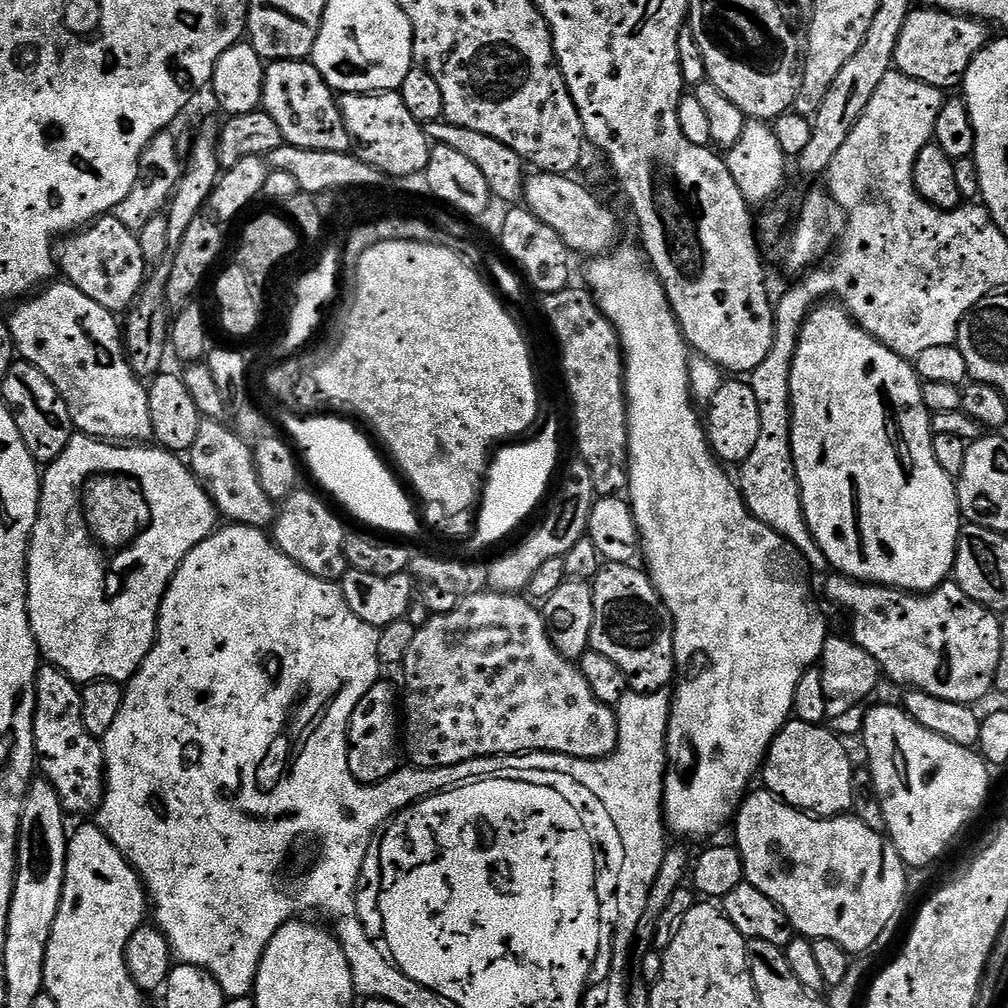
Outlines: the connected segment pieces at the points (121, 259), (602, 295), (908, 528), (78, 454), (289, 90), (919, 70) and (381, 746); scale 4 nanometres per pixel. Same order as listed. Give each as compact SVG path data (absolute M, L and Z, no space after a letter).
M114 214L93 220L83 230L63 237L58 244L58 268L62 276L64 272L63 279L82 290L86 298L117 314L127 313L135 304L146 279L139 235L122 226Z
M639 247L622 248L618 252L601 254L589 259L588 284L596 304L604 317L616 327L620 346L624 349L624 394L628 401L628 487L626 499L632 508L634 522L640 535L640 552L643 567L648 578L656 587L661 604L665 604L672 616L672 637L674 638L674 658L676 659L676 675L674 677L674 695L670 722L668 723L668 763L664 774L663 820L667 831L680 836L689 836L692 840L700 840L703 836L712 836L724 823L735 817L740 801L749 791L752 779L757 779L761 771L764 755L772 745L772 739L793 715L792 703L794 690L798 690L798 682L802 674L819 661L824 654L824 645L829 643L828 624L812 597L812 580L804 555L789 542L782 539L770 526L766 526L752 511L744 505L744 496L740 493L737 481L723 472L721 461L712 453L708 444L708 434L702 423L702 416L696 413L697 405L692 398L688 365L690 349L684 332L676 320L674 310L668 301L662 282L652 271L643 251Z
M824 302L812 309L805 320L796 343L794 362L790 370L790 398L792 399L792 457L796 481L800 487L804 521L810 534L818 542L822 554L837 573L866 584L883 584L885 588L898 588L901 592L923 594L933 592L939 584L953 575L956 566L956 547L962 527L960 499L956 493L956 480L934 458L932 445L932 418L922 398L922 381L915 367L903 356L894 354L882 342L878 342L852 319L844 307L836 302Z
M73 435L66 450L62 450L58 459L43 469L40 509L28 546L28 617L36 644L40 647L41 657L51 667L68 675L77 686L93 684L95 680L131 680L156 642L156 623L160 617L160 607L178 566L186 558L186 554L190 554L190 550L194 550L198 542L211 536L217 527L218 513L214 502L192 473L191 467L177 453L159 446L125 446L120 442L97 440L95 436Z
M273 60L264 69L263 111L278 122L284 142L306 150L348 152L354 141L346 130L337 93L324 81L316 65L303 60Z
M927 6L921 8L921 12L909 11L902 26L902 34L896 43L895 71L941 90L949 90L955 84L957 87L970 62L986 43L985 25L971 16L942 12Z
M387 679L376 681L362 702L354 706L348 723L348 765L350 774L359 784L376 784L379 780L390 778L401 767L402 760L402 720L398 715L398 688L387 684Z

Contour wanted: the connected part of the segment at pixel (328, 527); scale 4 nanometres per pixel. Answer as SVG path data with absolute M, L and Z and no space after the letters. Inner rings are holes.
M297 490L279 505L270 535L286 558L298 562L314 578L339 582L350 570L344 553L346 527L312 492Z

